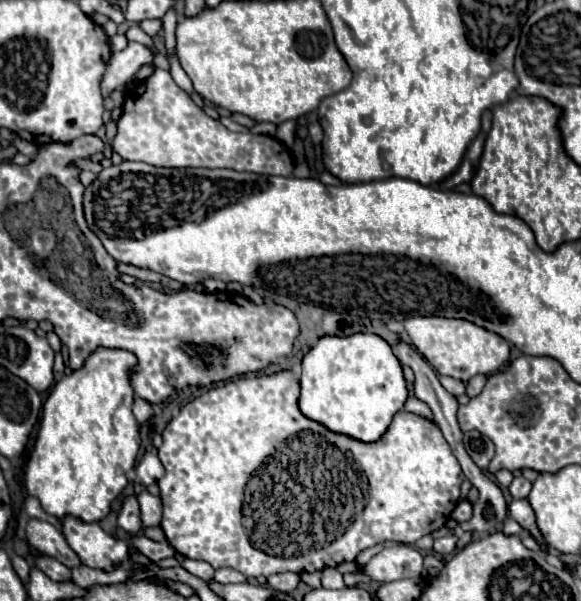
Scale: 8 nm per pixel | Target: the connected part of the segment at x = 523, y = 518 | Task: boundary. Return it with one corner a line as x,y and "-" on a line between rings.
513,499
511,505
509,505
509,515
511,515
521,527
525,527
525,529
541,543
543,549
547,549
547,545
545,545
541,533
539,533
537,527
535,527
535,513
533,513
533,507
529,505
529,499

